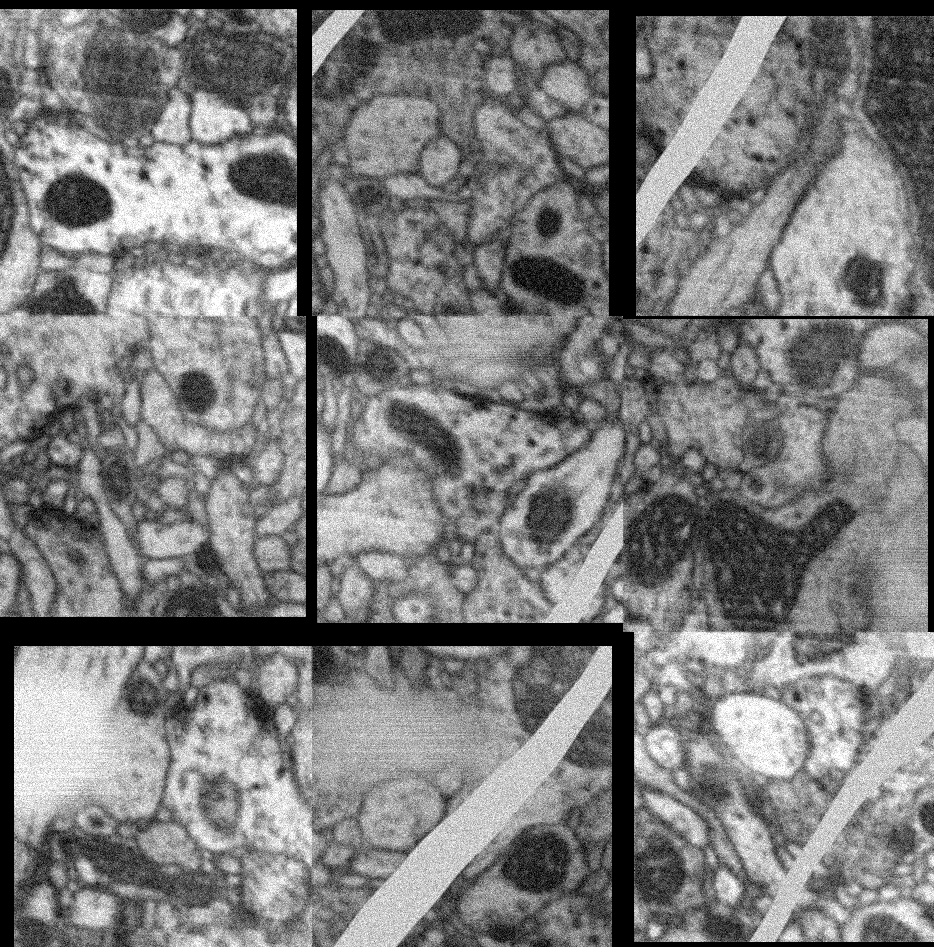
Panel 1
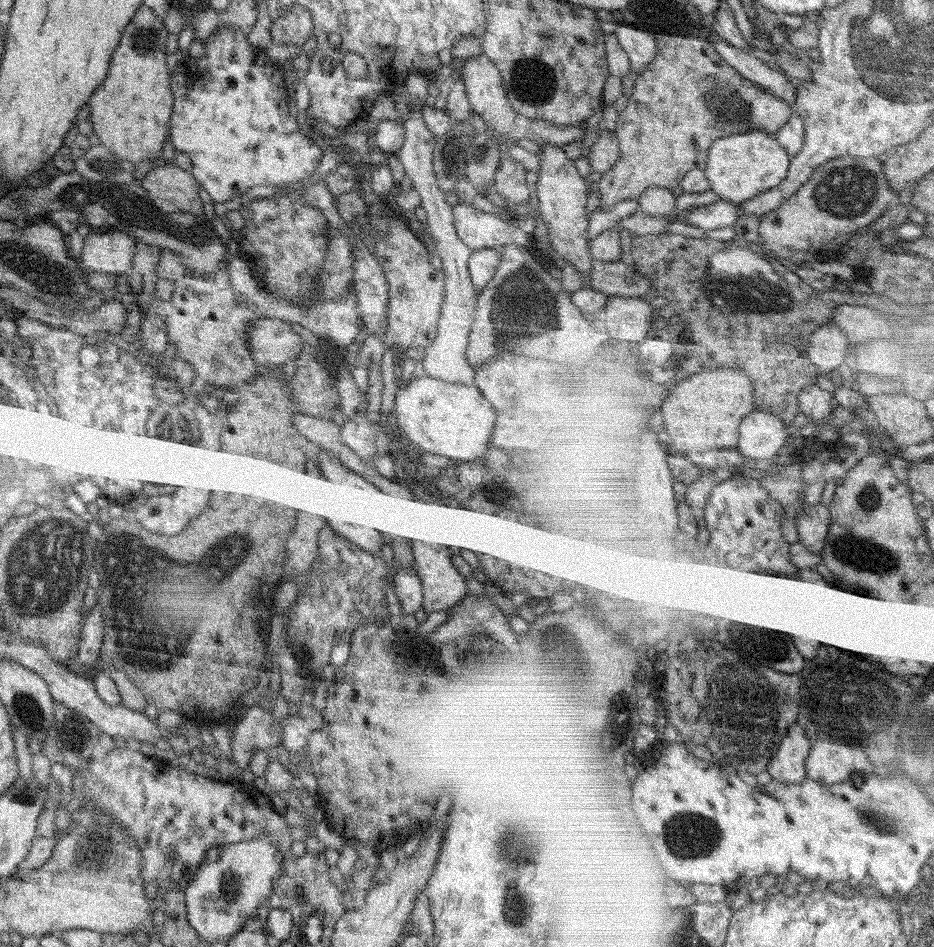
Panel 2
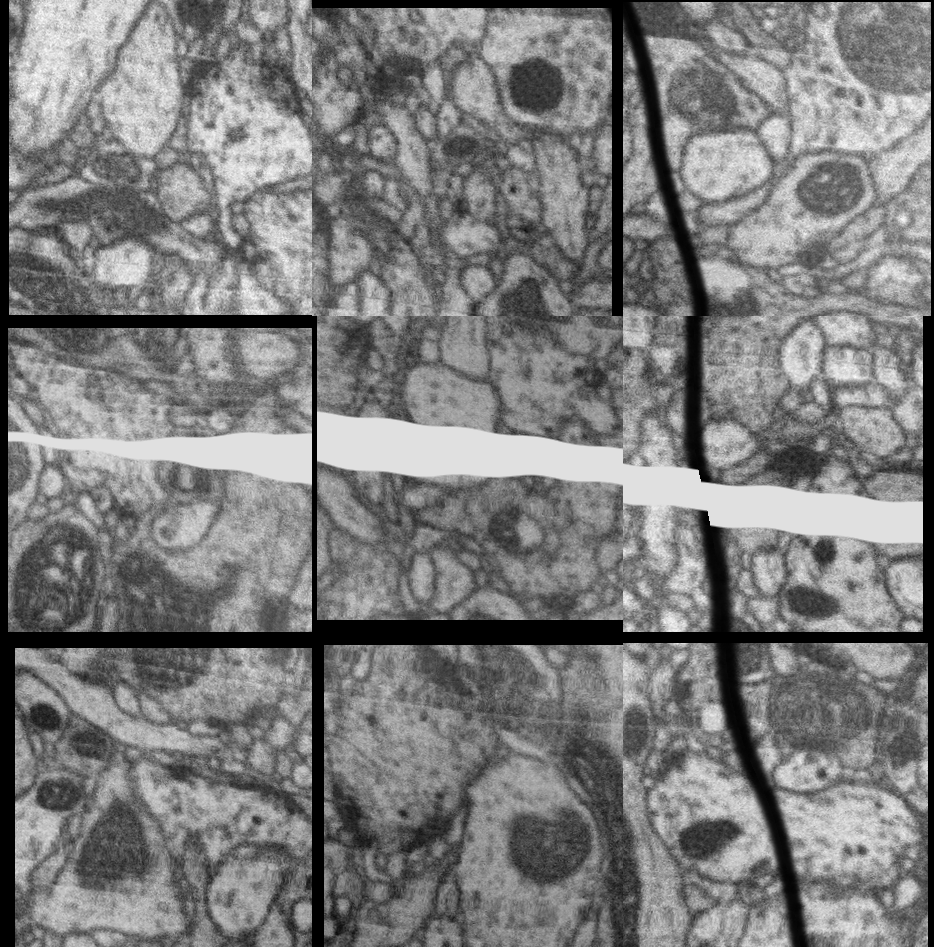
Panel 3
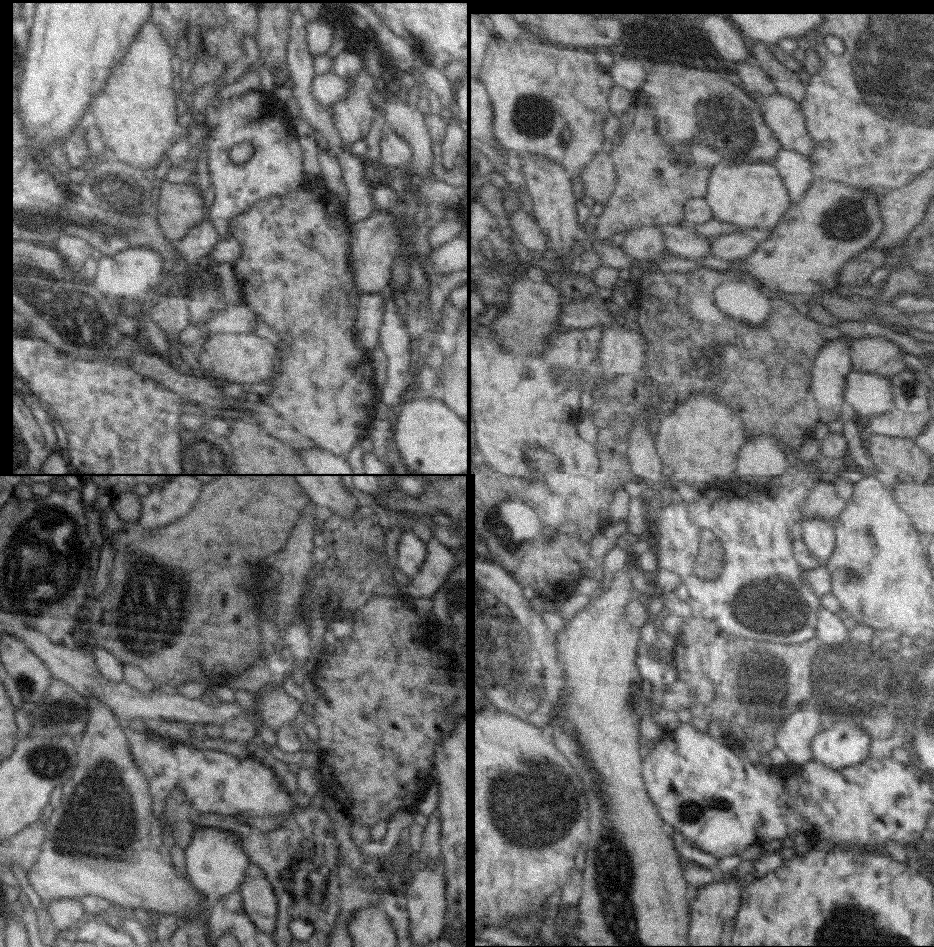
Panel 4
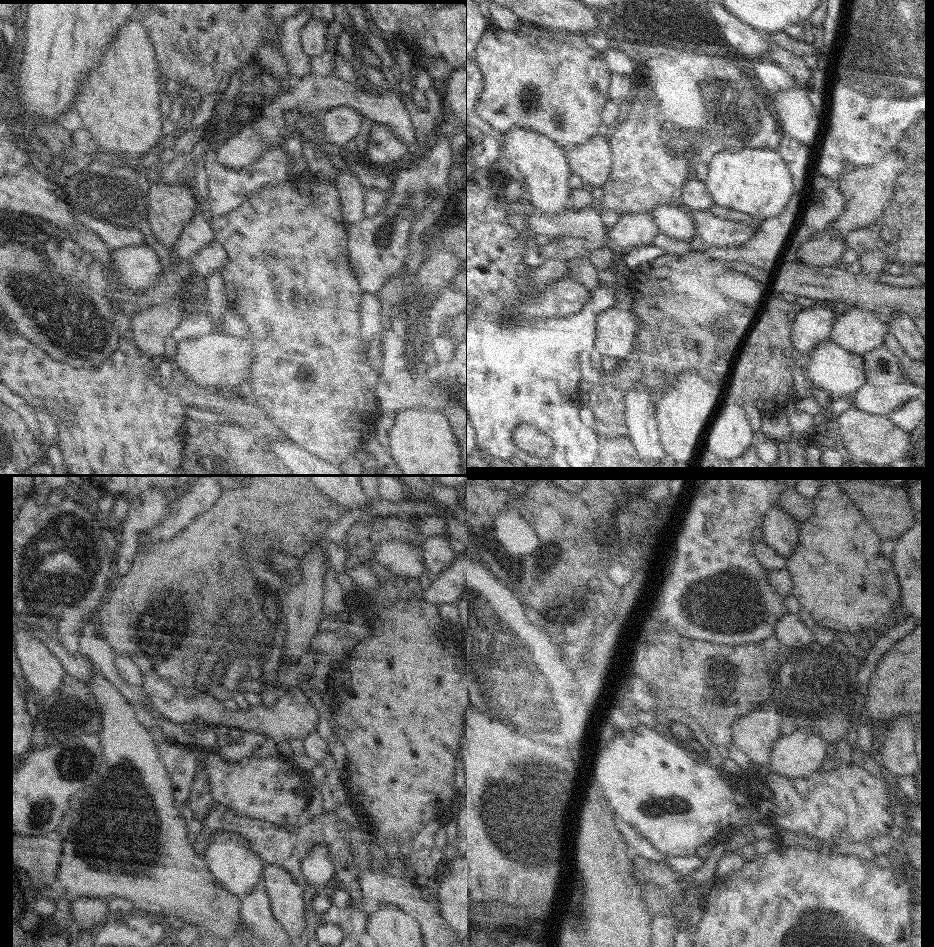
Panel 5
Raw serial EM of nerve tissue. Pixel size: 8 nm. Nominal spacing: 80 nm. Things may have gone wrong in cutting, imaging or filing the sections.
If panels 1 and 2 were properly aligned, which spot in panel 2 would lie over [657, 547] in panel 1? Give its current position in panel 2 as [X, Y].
[48, 570]

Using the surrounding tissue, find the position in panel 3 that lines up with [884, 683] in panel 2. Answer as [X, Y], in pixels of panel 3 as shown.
[861, 689]

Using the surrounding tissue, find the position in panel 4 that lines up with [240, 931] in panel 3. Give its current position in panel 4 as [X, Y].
[223, 897]

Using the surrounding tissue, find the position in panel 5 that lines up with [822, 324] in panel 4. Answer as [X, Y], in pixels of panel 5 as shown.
[794, 299]

